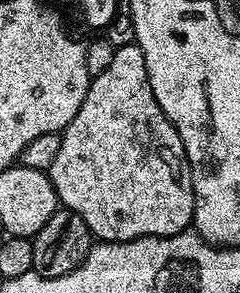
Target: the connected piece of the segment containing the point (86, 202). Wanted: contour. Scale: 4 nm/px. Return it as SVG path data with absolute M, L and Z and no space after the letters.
M137 45L117 48L111 64L108 64L99 75L91 78L87 96L83 96L83 104L79 112L75 112L75 120L71 120L71 124L67 124L67 128L61 131L60 135L59 152L55 152L55 160L51 160L47 173L57 193L58 203L64 209L75 212L81 217L94 239L103 242L130 242L136 238L166 238L178 234L180 230L190 229L193 221L193 174L189 171L189 162L185 158L183 140L179 140L179 132L175 132L171 120L167 120L167 116L155 100L155 92L151 92L151 80L147 76L147 60L143 60L143 52Z

